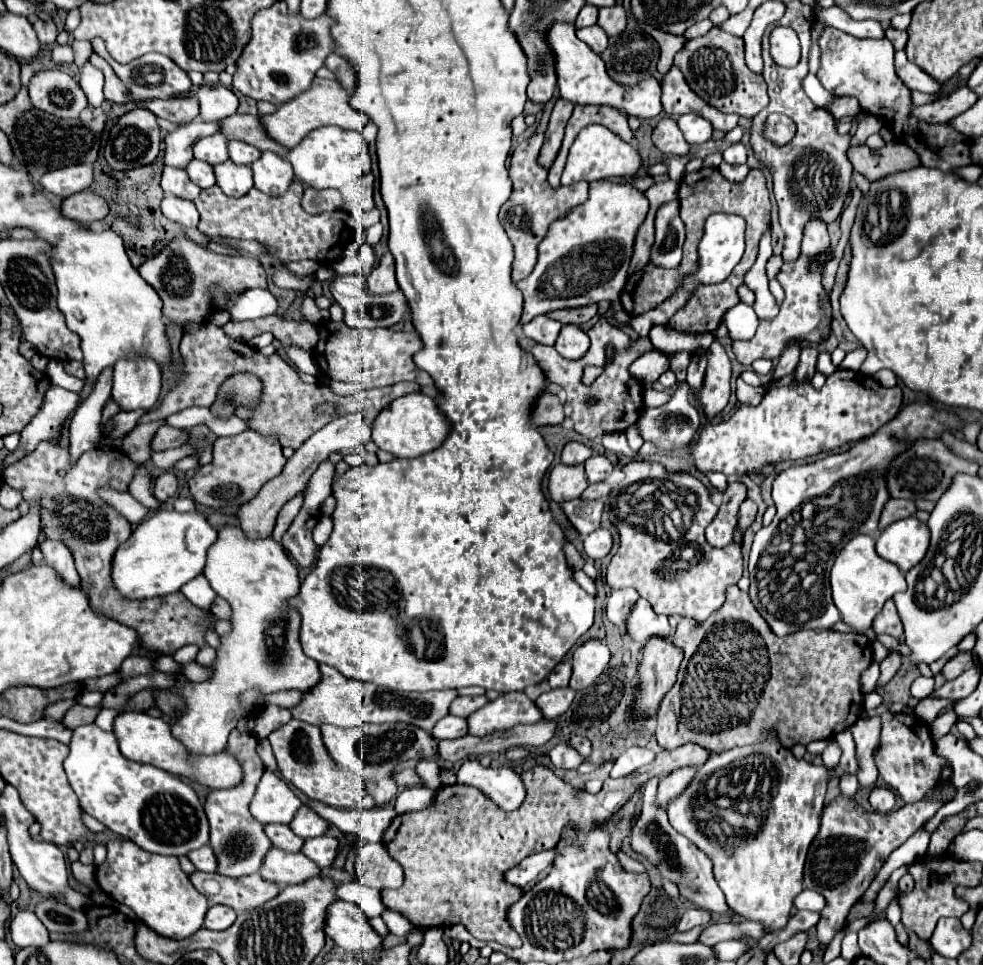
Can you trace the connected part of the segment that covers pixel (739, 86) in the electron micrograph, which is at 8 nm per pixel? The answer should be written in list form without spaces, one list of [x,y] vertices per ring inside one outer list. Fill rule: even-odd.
[[[713,26],[701,38],[687,40],[685,46],[675,54],[675,64],[681,68],[691,90],[721,112],[735,112],[743,118],[753,118],[769,102],[763,76],[757,76],[745,66],[743,38],[731,36],[719,26]]]

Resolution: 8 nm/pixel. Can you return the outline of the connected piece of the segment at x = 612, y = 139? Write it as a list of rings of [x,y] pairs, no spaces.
[[[593,124],[583,128],[583,132],[575,138],[573,146],[569,148],[567,164],[561,176],[561,184],[573,184],[579,180],[593,182],[593,180],[607,180],[607,178],[635,178],[641,170],[641,156],[639,152],[623,142],[619,136],[609,132],[605,126]]]

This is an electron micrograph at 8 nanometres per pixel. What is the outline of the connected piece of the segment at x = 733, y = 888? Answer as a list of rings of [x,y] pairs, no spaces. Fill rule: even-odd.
[[[843,730],[835,736],[842,755],[835,769],[828,771],[824,765],[815,765],[793,758],[791,750],[785,750],[775,740],[767,740],[757,746],[737,748],[737,768],[747,768],[747,760],[753,760],[753,768],[759,768],[759,774],[765,774],[771,780],[771,806],[763,828],[755,838],[749,838],[745,844],[739,844],[735,850],[723,850],[719,844],[711,842],[699,828],[693,806],[707,780],[713,778],[711,764],[699,768],[693,782],[685,788],[681,796],[669,802],[669,822],[671,826],[689,838],[699,850],[703,850],[713,860],[713,874],[719,888],[727,896],[727,904],[743,918],[759,922],[765,928],[765,934],[785,928],[791,918],[791,908],[795,896],[803,890],[803,866],[811,840],[819,832],[819,816],[825,800],[825,786],[830,778],[840,778],[843,774],[859,772],[859,762],[855,753],[855,742],[850,730]],[[741,762],[741,766],[739,766]]]

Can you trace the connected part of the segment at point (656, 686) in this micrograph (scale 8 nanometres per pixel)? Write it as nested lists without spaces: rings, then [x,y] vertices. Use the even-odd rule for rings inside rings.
[[[651,638],[643,646],[637,668],[637,682],[639,682],[637,706],[641,712],[655,714],[661,696],[665,696],[665,692],[673,686],[679,664],[681,664],[681,650],[673,648],[669,640]]]

